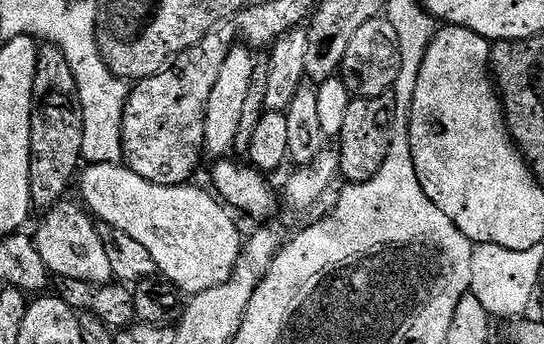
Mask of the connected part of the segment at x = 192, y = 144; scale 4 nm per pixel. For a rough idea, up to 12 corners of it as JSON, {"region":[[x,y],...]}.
{"region":[[220,31],[131,86],[123,164],[182,185],[230,42]]}

